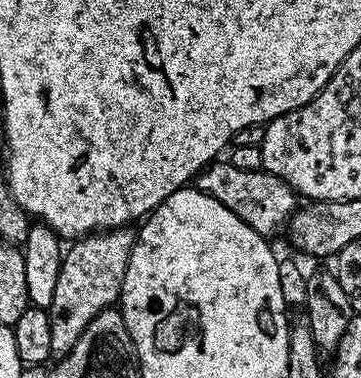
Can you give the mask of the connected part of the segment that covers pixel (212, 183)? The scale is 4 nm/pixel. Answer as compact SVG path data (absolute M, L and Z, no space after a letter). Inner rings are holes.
M229 161L208 163L195 174L193 186L201 193L221 201L225 209L237 213L237 217L241 217L249 229L264 237L282 232L297 210L296 193L285 181L281 181L281 177L262 169L237 169L237 165Z

